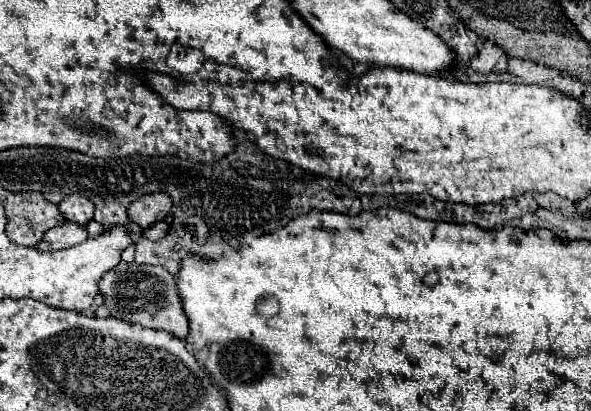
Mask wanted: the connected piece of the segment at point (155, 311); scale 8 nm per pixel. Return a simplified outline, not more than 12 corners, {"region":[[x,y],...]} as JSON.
{"region":[[120,261],[98,293],[112,317],[186,337],[174,275]]}

